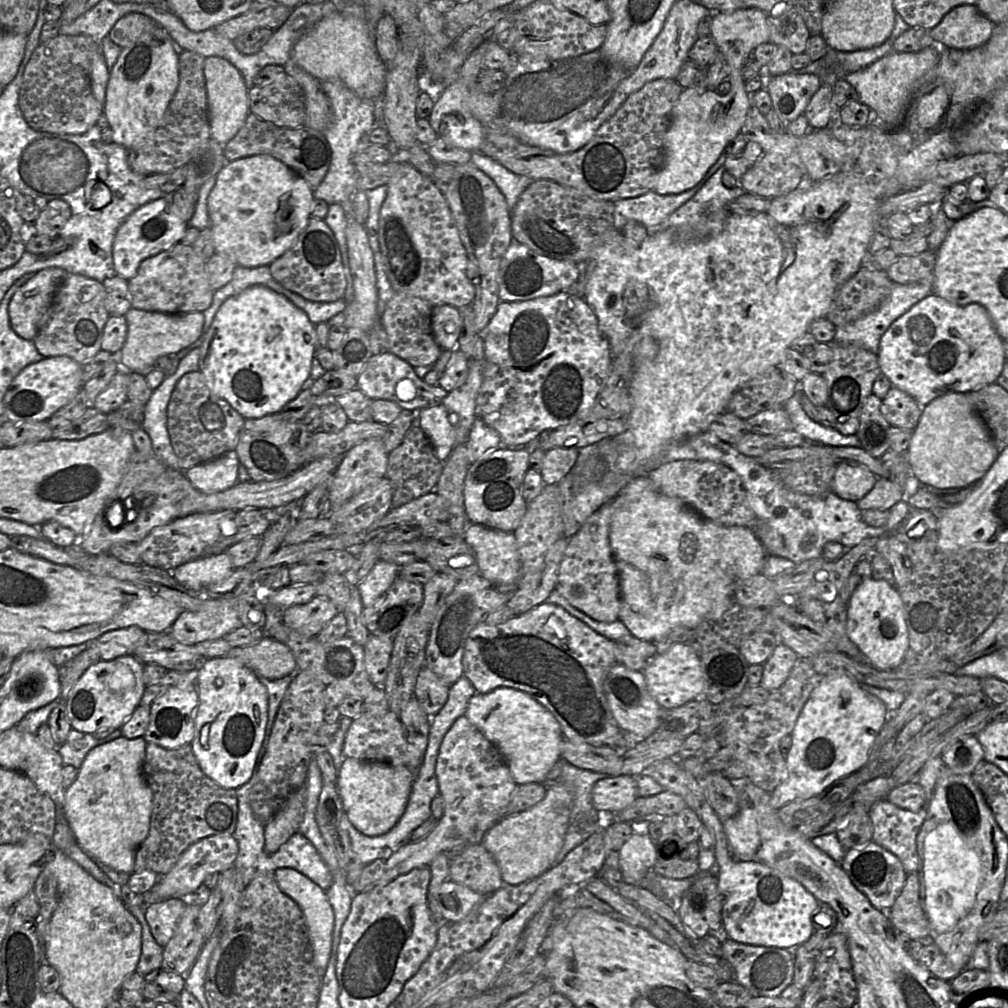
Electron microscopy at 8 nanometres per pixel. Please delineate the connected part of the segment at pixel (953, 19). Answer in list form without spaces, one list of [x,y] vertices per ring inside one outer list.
[[[959,5],[950,10],[940,23],[930,30],[935,45],[955,49],[971,49],[983,45],[990,38],[994,24],[975,5]]]

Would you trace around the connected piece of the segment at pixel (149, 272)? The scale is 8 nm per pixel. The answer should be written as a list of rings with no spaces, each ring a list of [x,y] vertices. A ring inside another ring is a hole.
[[[183,243],[145,259],[135,276],[128,280],[128,290],[133,308],[169,314],[203,312],[211,305],[214,295],[206,271],[206,261],[191,245]]]

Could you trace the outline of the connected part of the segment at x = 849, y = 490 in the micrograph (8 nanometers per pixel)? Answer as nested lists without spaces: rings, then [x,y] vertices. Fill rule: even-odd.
[[[841,461],[833,476],[831,492],[841,499],[856,502],[873,488],[877,479],[866,467]]]

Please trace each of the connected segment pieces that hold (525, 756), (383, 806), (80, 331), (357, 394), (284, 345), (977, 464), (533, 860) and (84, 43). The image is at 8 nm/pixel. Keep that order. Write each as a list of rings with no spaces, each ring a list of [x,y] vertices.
[[[498,687],[486,694],[475,693],[465,716],[498,749],[517,785],[545,784],[548,773],[561,757],[562,741],[560,725],[545,707],[525,692]]]
[[[345,758],[338,771],[336,787],[344,813],[351,824],[366,836],[379,836],[391,830],[401,818],[414,779],[415,772],[406,765]]]
[[[66,274],[54,294],[49,320],[33,339],[34,345],[44,358],[67,356],[82,365],[101,350],[103,330],[109,315],[102,282],[79,274]]]
[[[355,388],[339,396],[315,396],[314,404],[320,406],[330,402],[338,403],[348,416],[349,421],[372,421],[371,403],[373,399],[367,397],[361,390]]]
[[[254,285],[236,296],[226,299],[216,312],[203,344],[200,346],[199,370],[203,373],[210,390],[218,397],[226,400],[245,419],[260,418],[267,414],[277,413],[302,390],[302,386],[310,376],[312,359],[316,352],[315,340],[315,324],[310,321],[308,315],[302,309],[293,304],[284,295],[266,286]]]
[[[947,392],[922,407],[906,451],[911,473],[924,485],[939,489],[978,483],[999,455],[991,433],[969,400],[969,394]]]
[[[563,784],[546,786],[545,798],[533,807],[498,821],[484,836],[483,845],[495,858],[506,884],[517,885],[548,871],[563,847],[574,795]]]
[[[57,35],[39,44],[27,63],[19,94],[19,106],[27,124],[35,131],[59,135],[81,135],[96,126],[103,105],[93,96],[91,64],[100,50],[90,36]]]

